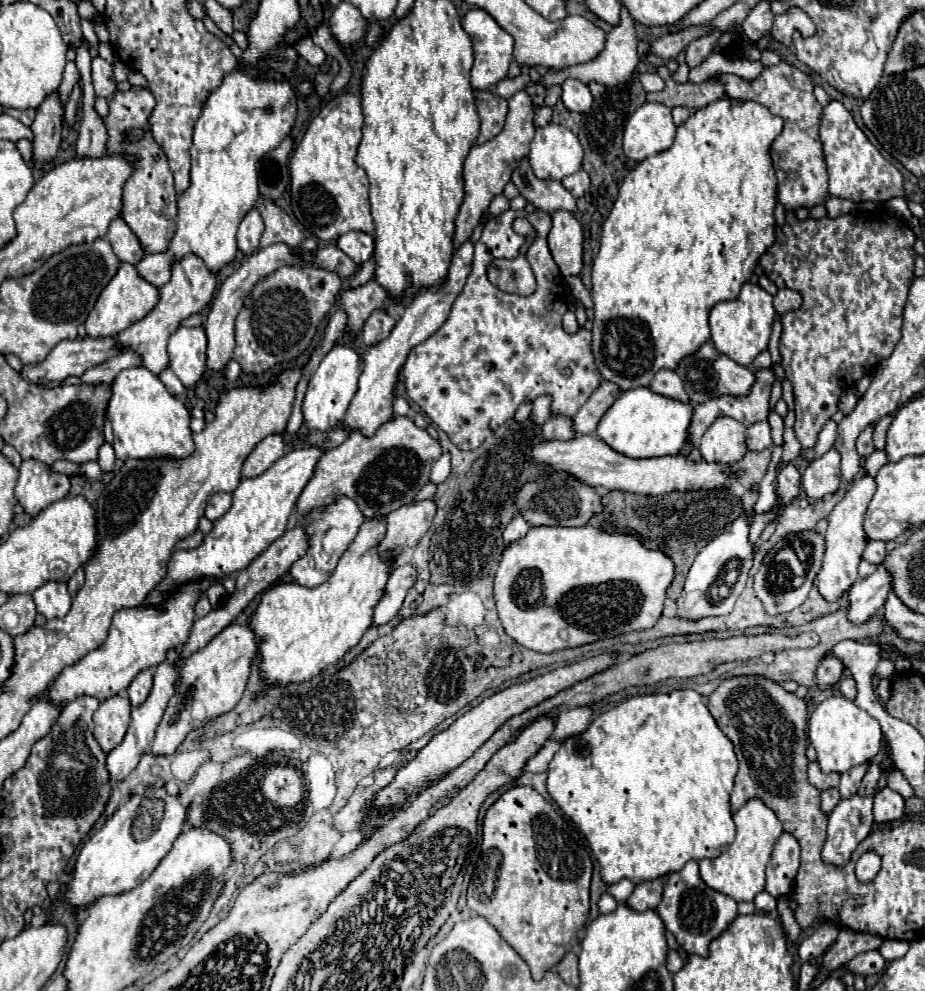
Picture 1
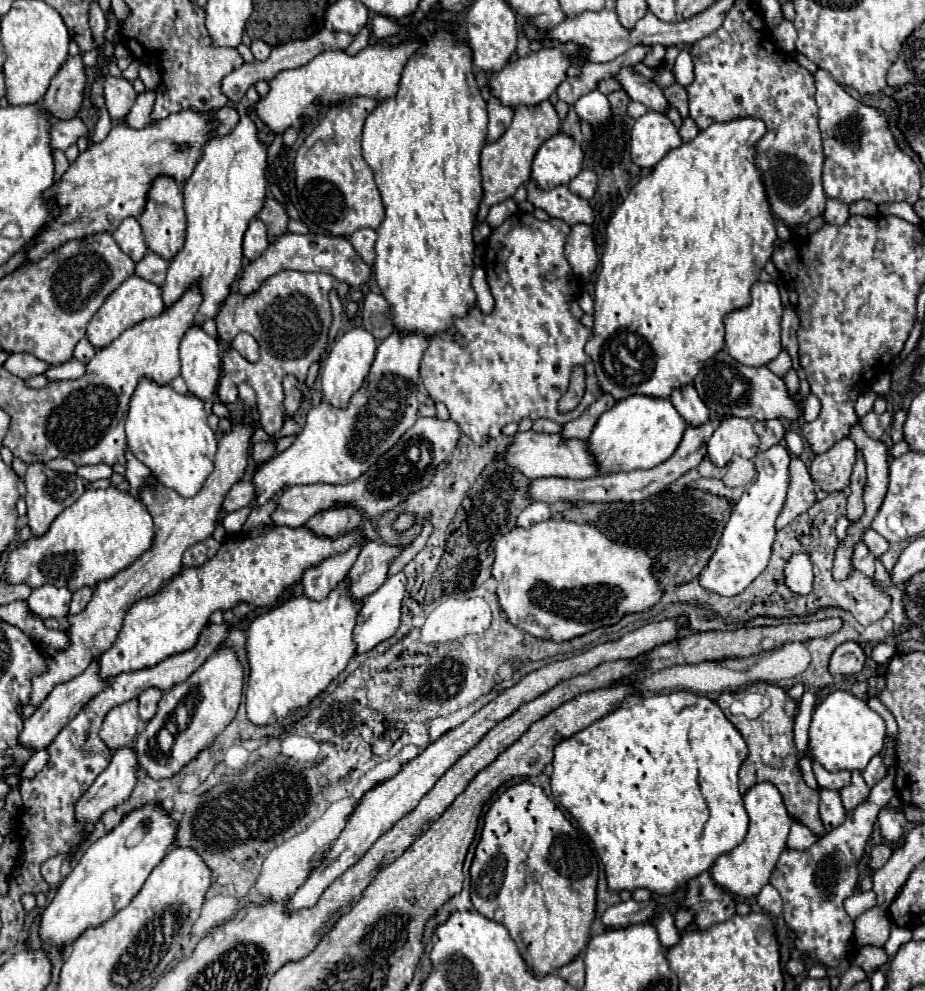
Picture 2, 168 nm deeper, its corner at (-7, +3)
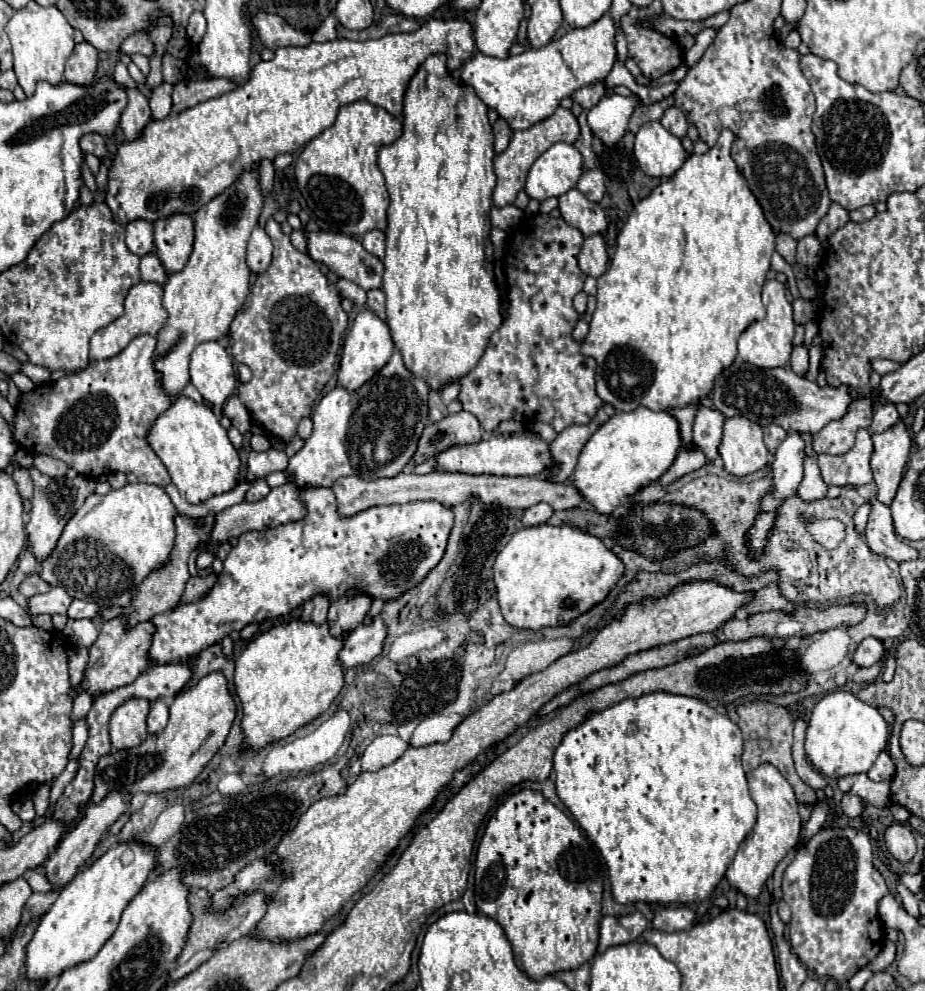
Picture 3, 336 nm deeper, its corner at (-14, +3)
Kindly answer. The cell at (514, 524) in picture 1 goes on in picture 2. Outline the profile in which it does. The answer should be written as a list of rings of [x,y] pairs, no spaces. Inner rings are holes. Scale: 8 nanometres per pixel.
[[[531,502],[521,514],[519,514],[519,520],[517,524],[521,528],[529,528],[531,524],[537,524],[541,520],[549,520],[551,518],[551,512],[549,512],[549,506],[543,504],[543,502]]]

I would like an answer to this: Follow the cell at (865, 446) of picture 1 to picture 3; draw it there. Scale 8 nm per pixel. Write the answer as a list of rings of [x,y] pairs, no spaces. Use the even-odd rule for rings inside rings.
[[[886,404],[886,406],[880,406],[874,410],[874,420],[872,420],[870,430],[872,432],[886,432],[888,428],[892,428],[898,422],[900,422],[900,414],[898,414],[896,406]]]

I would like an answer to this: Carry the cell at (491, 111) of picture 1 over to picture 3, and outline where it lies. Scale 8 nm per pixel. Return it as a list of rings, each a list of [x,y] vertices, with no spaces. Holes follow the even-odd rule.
[[[498,118],[492,128],[494,128],[494,150],[496,150],[496,154],[500,154],[500,152],[506,150],[508,142],[510,142],[512,128],[504,118]]]

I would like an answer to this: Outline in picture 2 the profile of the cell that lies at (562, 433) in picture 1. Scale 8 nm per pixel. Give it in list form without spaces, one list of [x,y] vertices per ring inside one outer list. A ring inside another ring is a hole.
[[[535,420],[533,422],[533,430],[535,432],[547,432],[547,434],[559,434],[561,426],[551,422],[551,420]]]

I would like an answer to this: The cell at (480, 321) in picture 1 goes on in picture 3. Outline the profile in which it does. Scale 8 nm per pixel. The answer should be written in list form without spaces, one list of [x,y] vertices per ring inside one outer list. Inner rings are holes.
[[[540,214],[538,222],[530,220],[526,224],[524,236],[514,240],[510,246],[514,262],[510,262],[506,280],[508,280],[508,314],[502,320],[502,326],[490,336],[488,348],[466,376],[454,380],[460,386],[458,400],[462,408],[474,414],[486,432],[494,432],[504,420],[518,422],[546,422],[562,432],[570,424],[588,424],[596,410],[602,406],[600,396],[594,386],[596,360],[580,352],[582,342],[572,338],[572,330],[578,322],[578,312],[572,306],[572,298],[582,290],[586,274],[578,268],[578,252],[582,248],[582,232],[566,224],[562,218],[550,218]]]

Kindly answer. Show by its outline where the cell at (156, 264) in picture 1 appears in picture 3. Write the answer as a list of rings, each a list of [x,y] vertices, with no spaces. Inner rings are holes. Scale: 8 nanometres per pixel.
[[[150,252],[146,254],[142,260],[140,260],[140,274],[142,274],[142,280],[144,282],[156,282],[156,284],[164,284],[168,280],[168,272],[166,268],[162,266],[160,258]]]

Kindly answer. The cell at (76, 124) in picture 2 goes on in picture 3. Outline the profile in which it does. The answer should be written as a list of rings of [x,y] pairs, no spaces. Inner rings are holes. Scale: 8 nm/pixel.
[[[88,132],[80,138],[80,148],[82,152],[92,152],[96,154],[98,158],[106,160],[106,164],[110,164],[110,158],[108,158],[108,150],[106,150],[106,144],[104,144],[104,138],[96,132]]]

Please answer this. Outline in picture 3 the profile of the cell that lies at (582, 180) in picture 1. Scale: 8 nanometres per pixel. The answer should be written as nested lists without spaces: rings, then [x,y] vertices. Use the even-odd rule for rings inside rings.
[[[594,168],[594,170],[586,170],[580,180],[578,180],[578,190],[592,202],[600,202],[604,192],[606,192],[605,186],[606,176],[599,168]]]

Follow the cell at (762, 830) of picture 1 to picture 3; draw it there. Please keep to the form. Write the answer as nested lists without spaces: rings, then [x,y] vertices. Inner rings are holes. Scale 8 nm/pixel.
[[[762,764],[756,770],[752,770],[748,774],[748,786],[750,786],[750,796],[758,806],[758,820],[752,832],[740,844],[734,860],[730,862],[726,870],[726,880],[732,888],[742,892],[744,896],[756,898],[762,892],[766,880],[774,874],[778,862],[798,842],[802,820],[798,814],[798,802],[794,798],[792,786],[772,764]]]

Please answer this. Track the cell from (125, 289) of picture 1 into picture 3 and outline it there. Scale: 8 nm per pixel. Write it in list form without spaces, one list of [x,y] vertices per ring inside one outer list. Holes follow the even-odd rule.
[[[138,282],[136,286],[130,288],[126,300],[124,300],[124,314],[110,322],[108,326],[100,328],[92,338],[90,338],[90,360],[106,360],[116,356],[134,336],[140,334],[152,334],[156,336],[158,330],[166,322],[166,310],[162,306],[162,286],[154,282]]]

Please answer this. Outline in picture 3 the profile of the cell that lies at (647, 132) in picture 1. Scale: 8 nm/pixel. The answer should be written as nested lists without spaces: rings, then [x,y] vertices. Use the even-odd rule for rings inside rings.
[[[646,122],[636,134],[634,156],[648,176],[670,178],[686,160],[686,150],[660,122]]]

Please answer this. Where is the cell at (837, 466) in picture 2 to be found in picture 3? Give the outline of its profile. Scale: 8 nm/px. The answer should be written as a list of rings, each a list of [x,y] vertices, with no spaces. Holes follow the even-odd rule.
[[[858,430],[854,446],[842,454],[820,454],[818,468],[828,486],[864,486],[872,482],[870,470],[872,440],[868,430]]]

